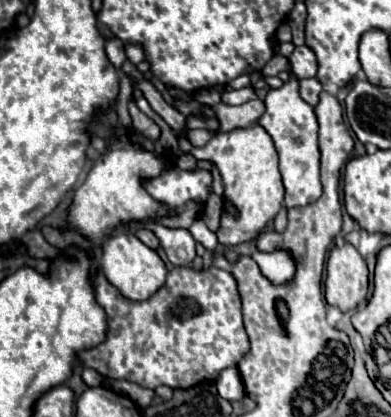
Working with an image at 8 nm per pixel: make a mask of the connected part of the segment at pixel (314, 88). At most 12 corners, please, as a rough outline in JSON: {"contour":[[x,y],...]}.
{"contour":[[317,78],[299,82],[299,96],[317,106],[321,82]]}

